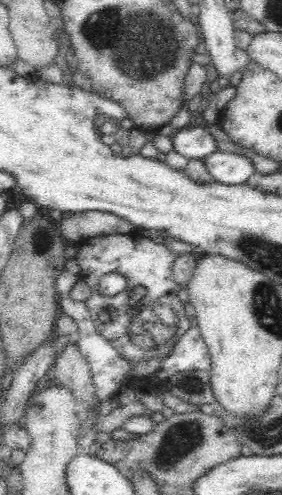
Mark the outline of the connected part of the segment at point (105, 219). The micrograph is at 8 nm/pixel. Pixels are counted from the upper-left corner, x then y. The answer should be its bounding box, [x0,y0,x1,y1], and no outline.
[59,212,136,243]

